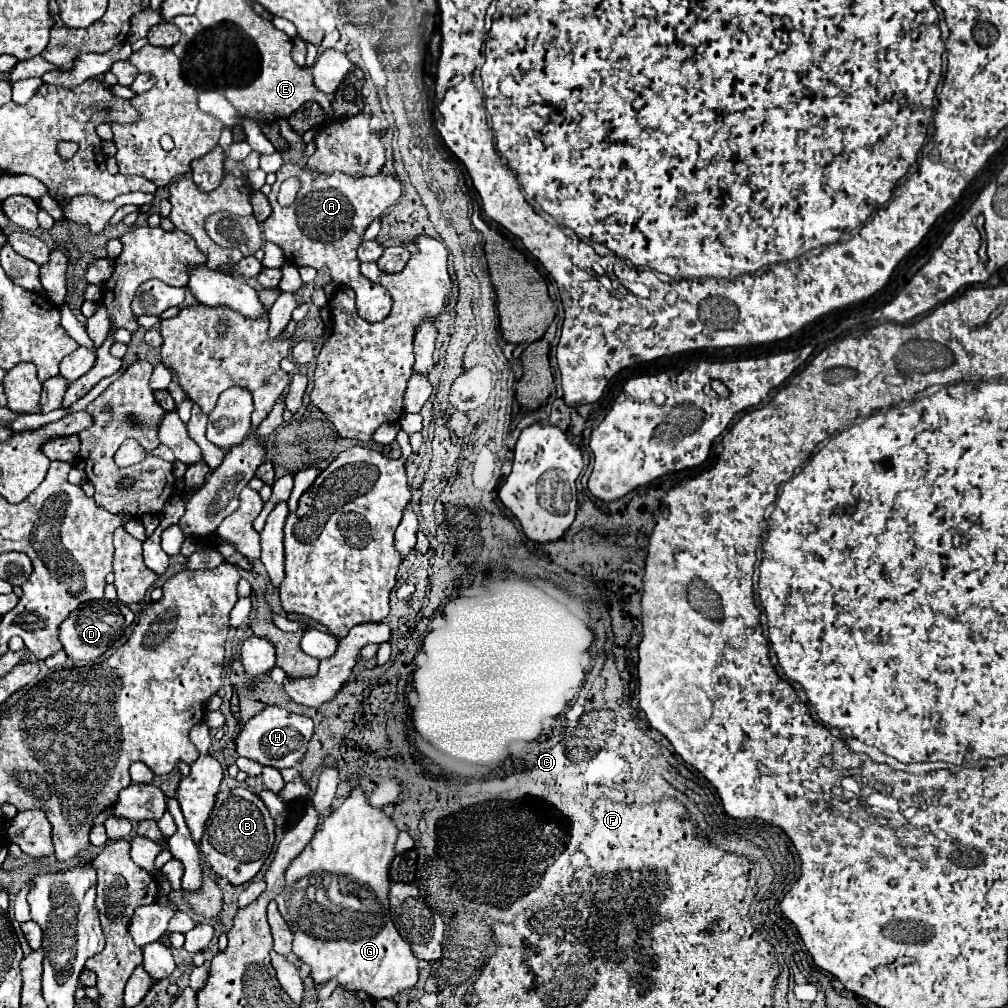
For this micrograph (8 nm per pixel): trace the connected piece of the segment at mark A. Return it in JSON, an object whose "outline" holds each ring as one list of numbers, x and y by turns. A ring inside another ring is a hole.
{"outline":[[284,164,276,172,276,182,268,196,272,214,262,224,264,236,268,242,274,242,282,248,288,264,312,266,316,270,328,266,334,284,346,284,356,292,358,314,368,322,380,322,388,316,392,308,392,300,380,284,374,284,360,274,356,248,360,246,362,242,360,238,364,230,370,226,370,222,382,216,390,206,394,206,400,194,402,194,400,182,386,172,380,172,372,178,370,176,354,178,342,172,310,176,310,172,298,164],[286,178,298,178,300,190,294,204,280,206,276,196,280,184]]}

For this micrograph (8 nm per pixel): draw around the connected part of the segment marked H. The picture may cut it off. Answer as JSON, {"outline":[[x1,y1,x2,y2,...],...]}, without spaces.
{"outline":[[268,706,250,718,236,736,236,752,244,758,256,760,262,766,274,766,278,770,292,768,306,754,308,742,314,734,314,722,308,716,292,714,286,708]]}

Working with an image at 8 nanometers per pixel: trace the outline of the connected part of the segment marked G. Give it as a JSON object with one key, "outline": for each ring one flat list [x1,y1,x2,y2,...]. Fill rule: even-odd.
{"outline":[[362,790,352,794,336,808,322,826,316,830,310,844,292,860,286,870,286,888,276,898,278,910,294,934,292,952,310,966,310,978,316,984,338,980,338,986,350,992,366,992,374,1000,394,1000,396,994,416,986,418,982,418,958,412,954,410,944,398,934,390,918,388,870,394,860,394,844,398,828,378,808,372,808]]}

